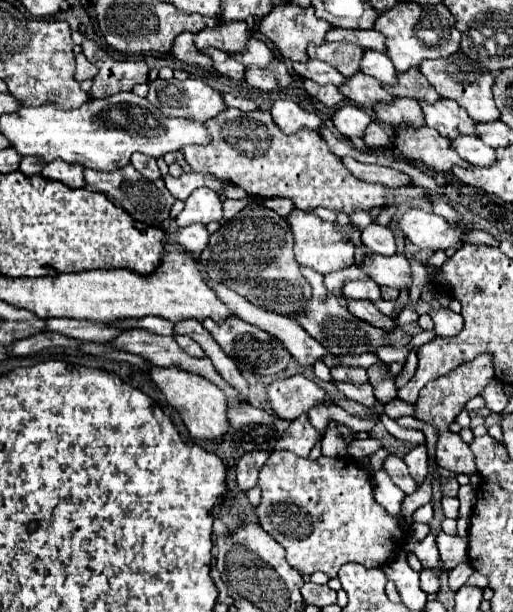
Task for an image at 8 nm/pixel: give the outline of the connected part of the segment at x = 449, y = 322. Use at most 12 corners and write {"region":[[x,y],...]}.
{"region":[[433,299],[429,311],[435,333],[453,337],[463,329],[463,317]]}

